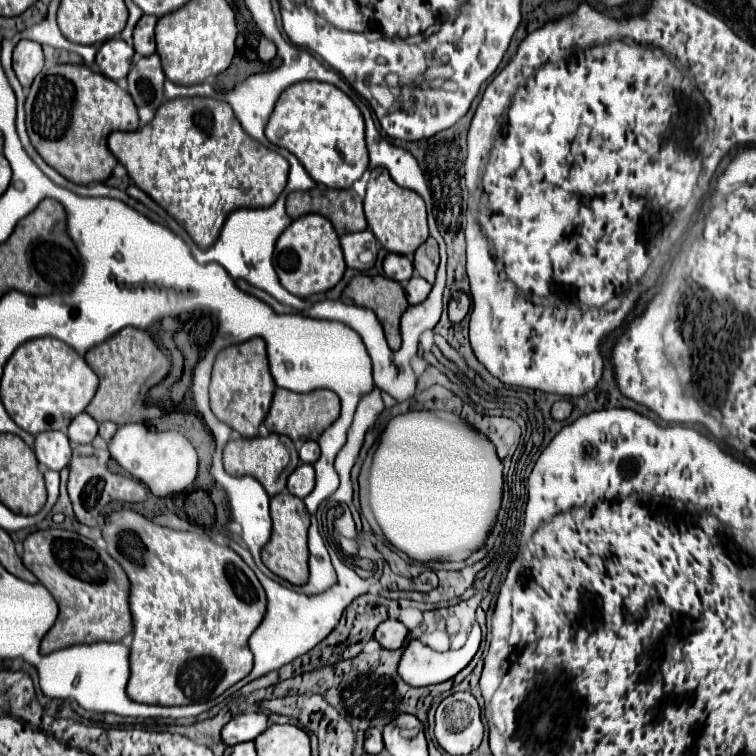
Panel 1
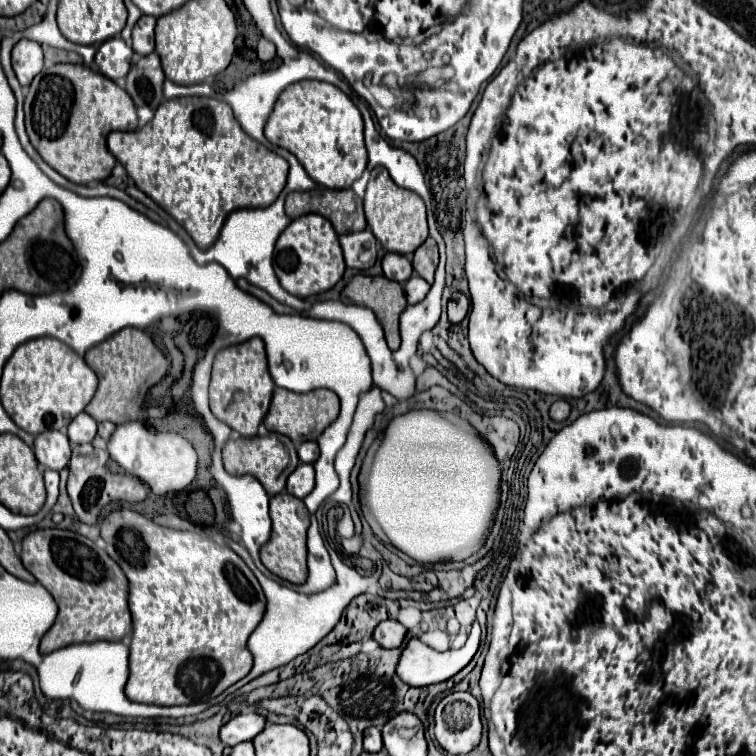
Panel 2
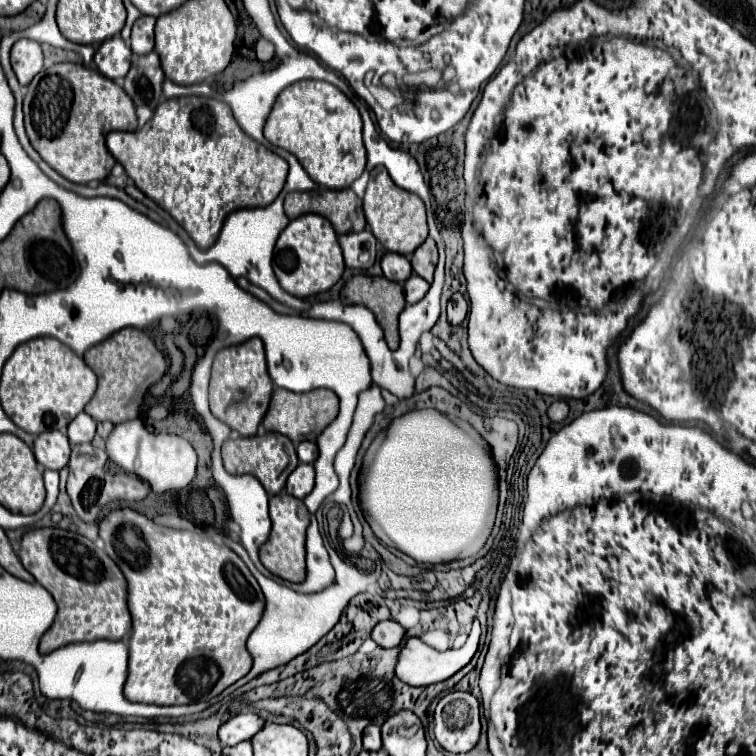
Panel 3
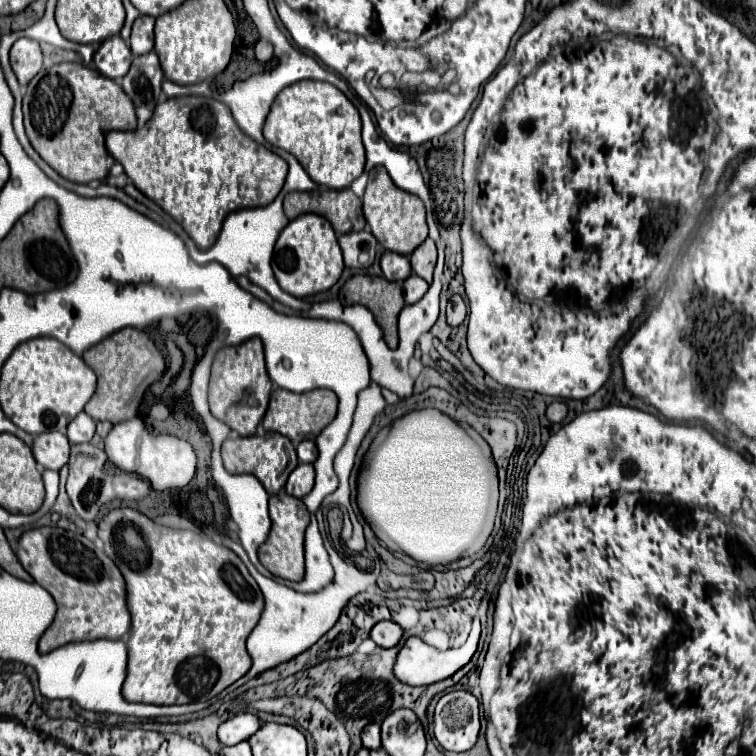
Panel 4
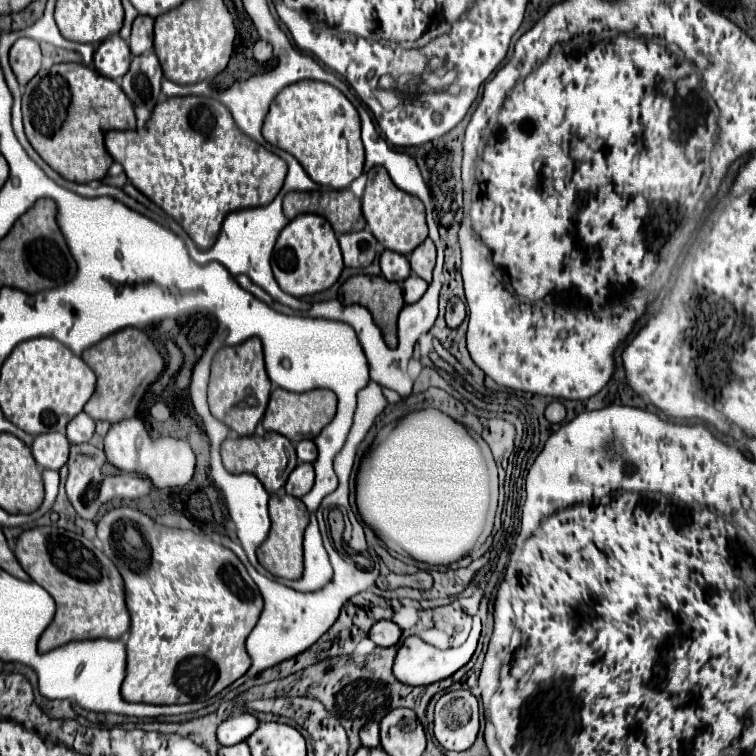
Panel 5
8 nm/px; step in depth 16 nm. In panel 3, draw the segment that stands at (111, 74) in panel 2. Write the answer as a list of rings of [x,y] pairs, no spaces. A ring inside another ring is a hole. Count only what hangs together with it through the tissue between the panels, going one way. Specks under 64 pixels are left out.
[[[112,36],[104,40],[96,50],[94,64],[104,76],[112,80],[124,78],[132,64],[132,50],[126,46],[126,42],[120,36]]]

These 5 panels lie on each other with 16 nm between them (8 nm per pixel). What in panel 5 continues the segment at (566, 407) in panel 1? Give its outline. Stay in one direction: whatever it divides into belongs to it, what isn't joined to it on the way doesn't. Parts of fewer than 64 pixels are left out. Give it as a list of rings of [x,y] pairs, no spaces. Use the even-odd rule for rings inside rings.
[[[552,402],[552,404],[548,404],[548,406],[546,406],[544,416],[546,416],[546,420],[548,420],[548,422],[558,424],[558,422],[562,422],[562,420],[564,420],[564,416],[566,416],[566,408],[564,408],[560,402]]]

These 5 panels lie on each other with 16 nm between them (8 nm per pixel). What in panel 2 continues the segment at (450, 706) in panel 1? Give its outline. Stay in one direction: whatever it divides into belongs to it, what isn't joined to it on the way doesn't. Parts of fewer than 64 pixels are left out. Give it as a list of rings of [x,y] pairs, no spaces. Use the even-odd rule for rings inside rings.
[[[470,692],[446,694],[436,706],[434,724],[434,736],[446,752],[470,752],[482,736],[478,700]]]

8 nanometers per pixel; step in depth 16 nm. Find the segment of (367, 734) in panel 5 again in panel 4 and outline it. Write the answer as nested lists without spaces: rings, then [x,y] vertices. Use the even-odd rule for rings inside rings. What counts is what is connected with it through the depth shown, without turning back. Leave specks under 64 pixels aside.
[[[368,724],[368,728],[364,728],[364,732],[360,734],[364,748],[380,748],[380,726],[378,724]]]

